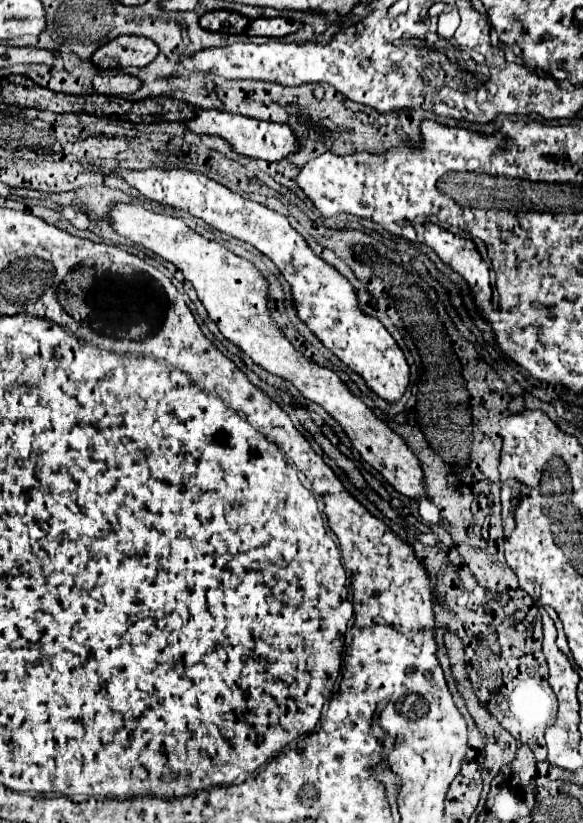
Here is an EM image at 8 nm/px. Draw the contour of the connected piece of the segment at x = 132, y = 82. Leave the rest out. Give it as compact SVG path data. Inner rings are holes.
M116 74L116 76L96 76L94 88L98 94L106 96L120 96L120 94L132 94L138 88L142 88L142 82L136 76L128 74Z

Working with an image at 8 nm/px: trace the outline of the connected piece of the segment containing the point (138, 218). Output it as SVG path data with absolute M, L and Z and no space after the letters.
M114 204L108 212L108 222L112 230L120 236L152 250L160 258L172 262L180 272L184 272L184 278L192 282L198 300L204 304L208 316L212 318L212 322L216 322L220 332L244 354L248 354L256 364L260 364L266 372L290 380L302 392L304 398L324 408L342 426L360 456L370 466L374 466L400 494L412 500L428 498L418 456L404 444L404 440L394 430L390 430L366 406L364 400L354 396L346 388L346 384L338 376L334 376L330 368L316 366L316 362L296 350L282 332L282 328L274 322L272 312L268 308L270 282L258 272L252 262L236 256L216 240L202 238L190 226L186 226L182 218L156 214L152 210L146 210L144 206Z

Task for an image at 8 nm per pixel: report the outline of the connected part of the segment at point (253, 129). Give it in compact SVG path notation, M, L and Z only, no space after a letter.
M198 110L200 114L192 118L186 126L196 132L196 134L218 134L224 140L232 144L232 148L238 154L252 156L252 158L262 158L266 162L278 162L292 152L296 152L296 136L288 124L276 124L276 122L264 122L264 120L254 120L248 116L232 114L232 112L220 112L220 110Z

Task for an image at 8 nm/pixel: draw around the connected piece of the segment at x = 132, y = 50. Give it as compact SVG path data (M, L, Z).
M118 36L106 44L102 44L94 54L92 62L100 70L108 70L110 66L148 66L158 54L158 46L142 36Z

